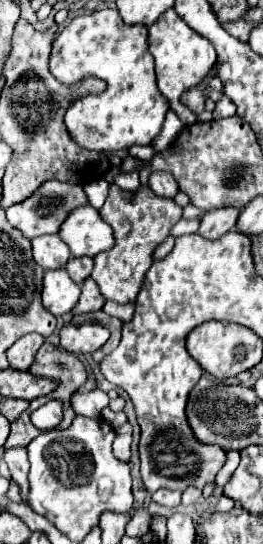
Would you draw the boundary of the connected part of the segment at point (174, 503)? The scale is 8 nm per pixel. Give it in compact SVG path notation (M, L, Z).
M160 489L152 495L152 499L158 503L158 505L166 505L166 507L178 507L180 505L180 497L182 493L178 491L168 491L168 489Z

